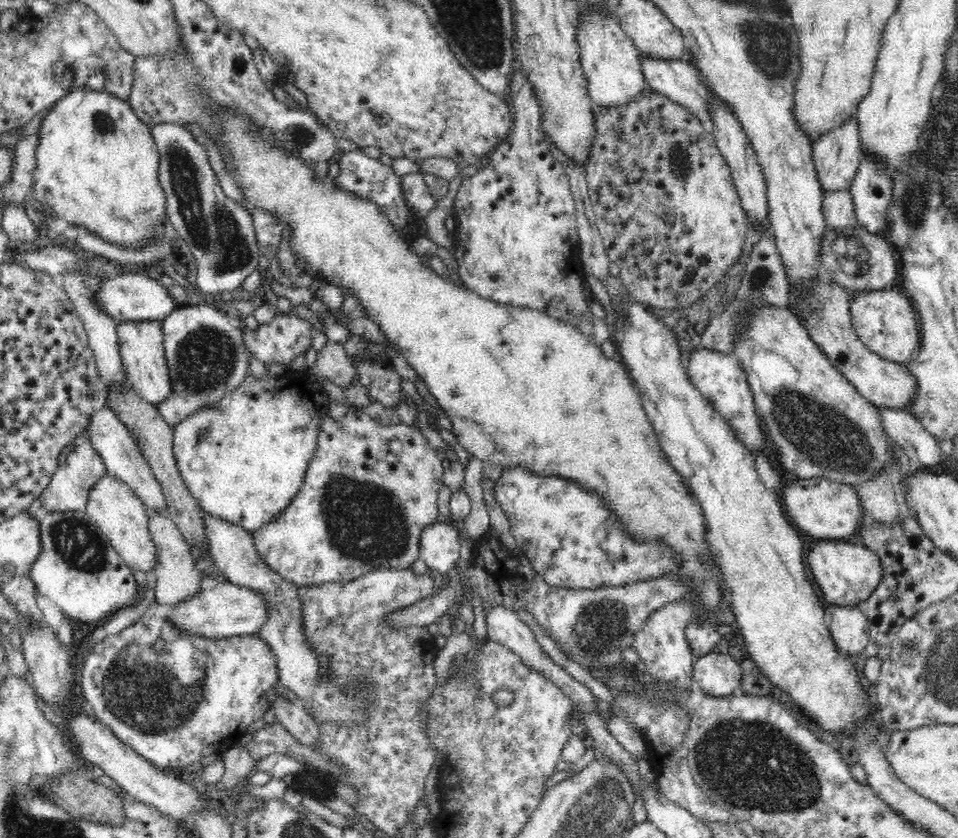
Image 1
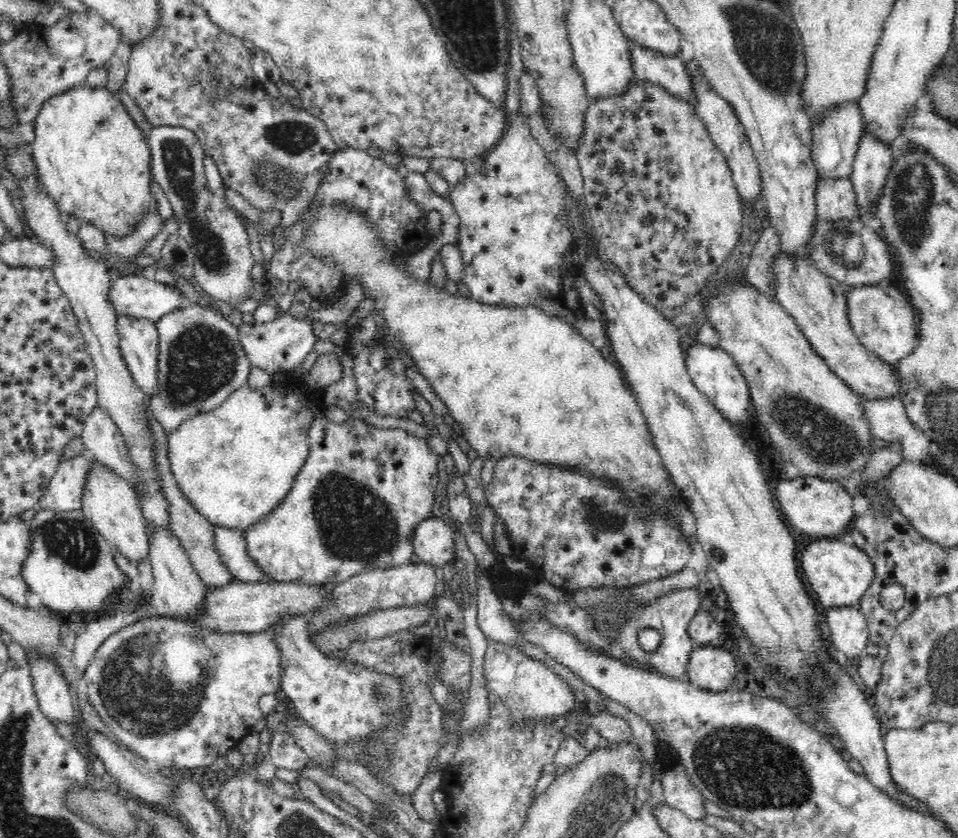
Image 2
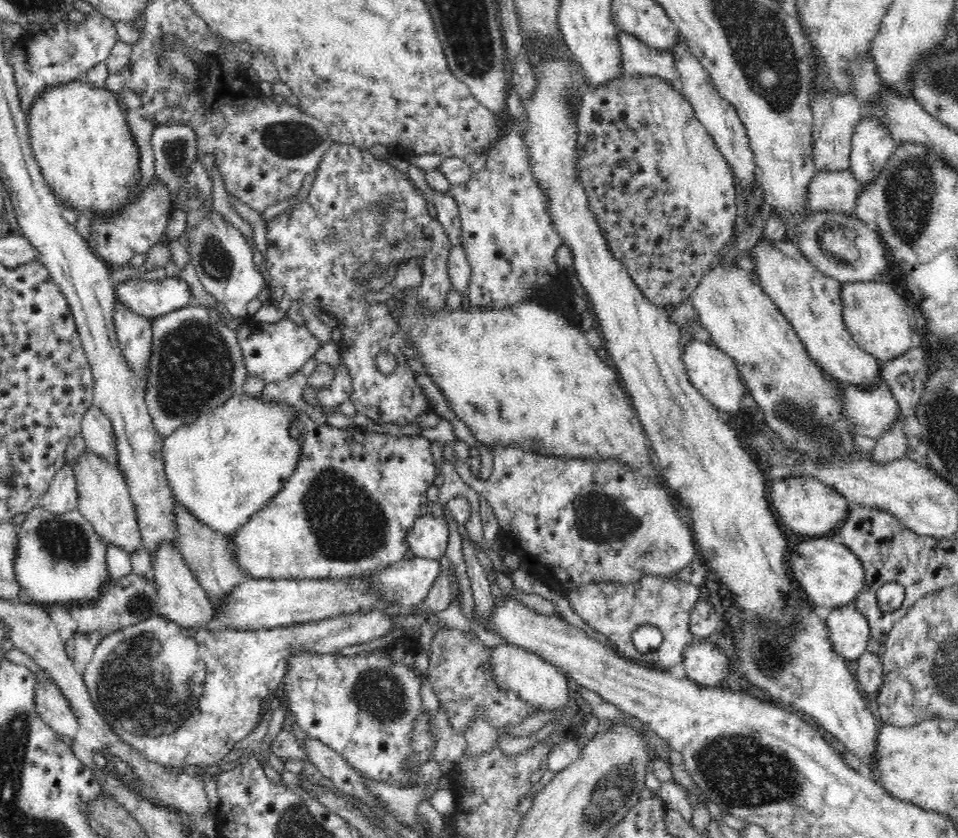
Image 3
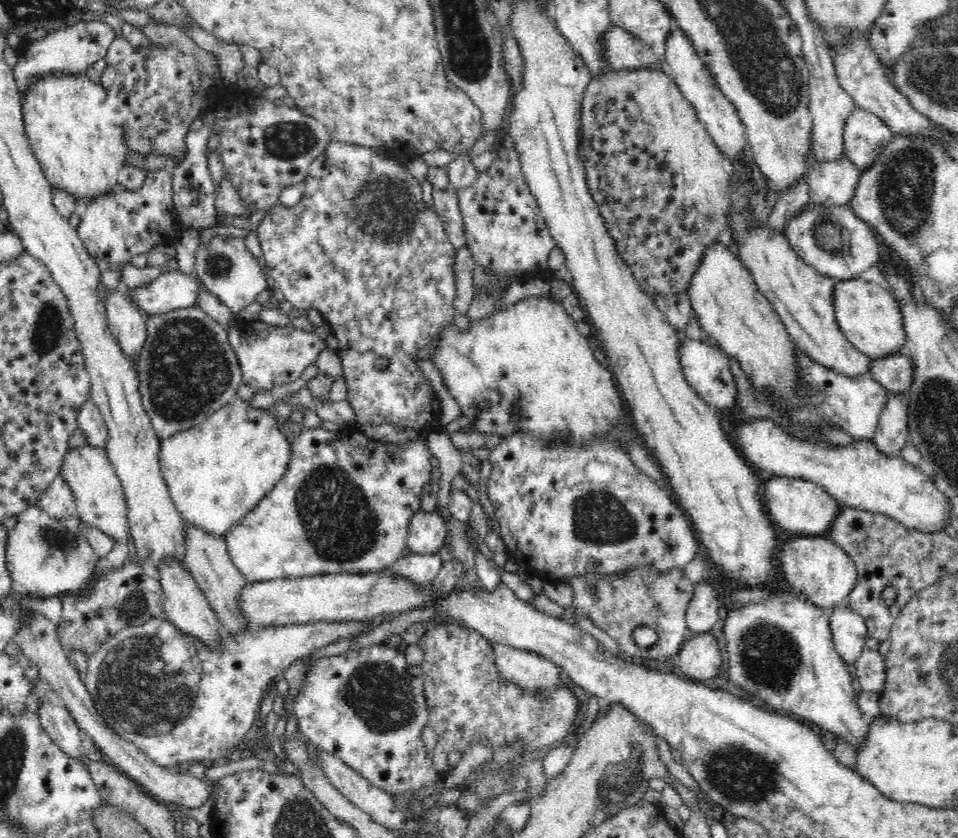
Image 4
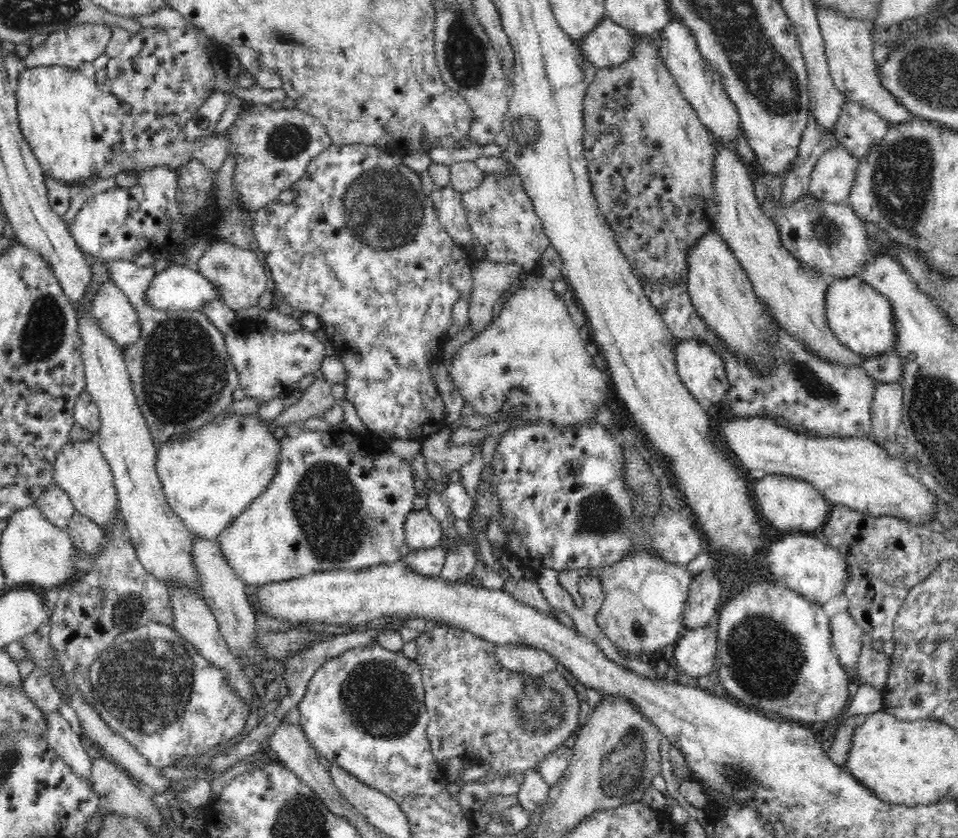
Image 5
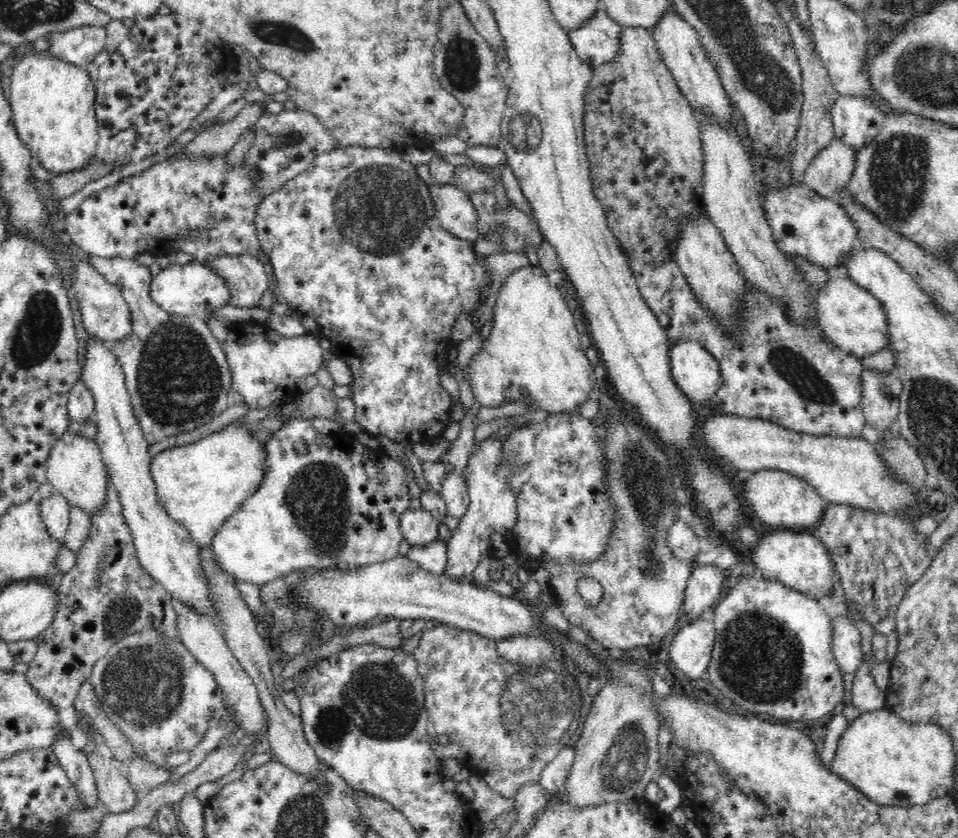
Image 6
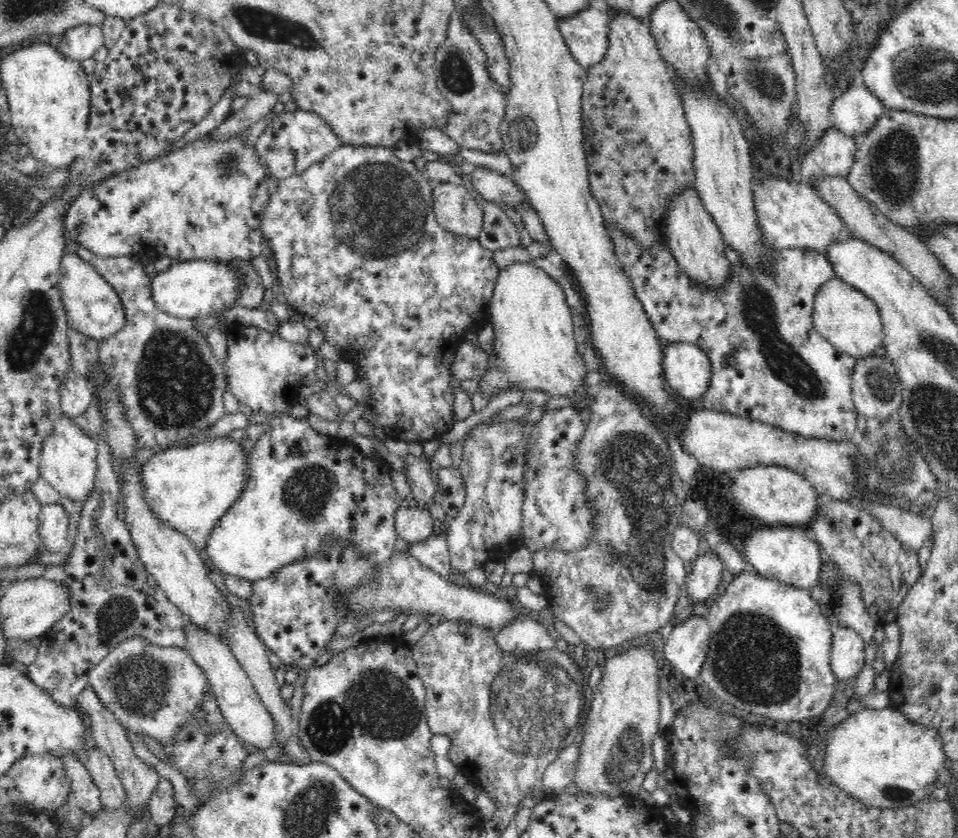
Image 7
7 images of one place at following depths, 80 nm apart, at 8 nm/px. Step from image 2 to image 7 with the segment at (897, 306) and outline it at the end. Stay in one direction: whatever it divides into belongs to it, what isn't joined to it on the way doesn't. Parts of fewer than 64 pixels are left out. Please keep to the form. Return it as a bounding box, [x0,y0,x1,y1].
[811,276,883,357]

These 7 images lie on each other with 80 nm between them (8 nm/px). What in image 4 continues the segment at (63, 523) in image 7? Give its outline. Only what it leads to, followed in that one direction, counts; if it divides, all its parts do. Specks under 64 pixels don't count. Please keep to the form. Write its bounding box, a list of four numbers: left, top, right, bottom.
[37,475,77,520]

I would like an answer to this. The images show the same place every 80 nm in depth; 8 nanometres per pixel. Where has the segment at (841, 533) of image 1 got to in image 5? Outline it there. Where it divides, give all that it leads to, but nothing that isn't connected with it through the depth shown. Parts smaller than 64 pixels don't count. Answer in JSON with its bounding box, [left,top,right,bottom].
[750,474,833,534]

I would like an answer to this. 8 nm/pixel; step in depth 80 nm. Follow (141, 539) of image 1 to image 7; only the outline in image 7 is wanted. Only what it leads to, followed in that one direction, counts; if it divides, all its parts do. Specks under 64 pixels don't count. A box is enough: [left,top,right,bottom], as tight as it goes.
[39,413,97,502]

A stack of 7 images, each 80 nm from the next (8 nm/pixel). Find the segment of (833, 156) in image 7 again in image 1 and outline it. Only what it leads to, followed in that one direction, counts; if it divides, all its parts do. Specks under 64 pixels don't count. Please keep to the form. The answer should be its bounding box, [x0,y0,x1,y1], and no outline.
[822,190,857,232]

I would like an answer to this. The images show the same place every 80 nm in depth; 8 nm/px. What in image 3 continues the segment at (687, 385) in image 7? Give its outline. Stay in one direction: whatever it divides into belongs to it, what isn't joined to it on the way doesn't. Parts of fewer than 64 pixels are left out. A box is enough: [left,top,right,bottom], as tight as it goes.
[683,338,746,416]

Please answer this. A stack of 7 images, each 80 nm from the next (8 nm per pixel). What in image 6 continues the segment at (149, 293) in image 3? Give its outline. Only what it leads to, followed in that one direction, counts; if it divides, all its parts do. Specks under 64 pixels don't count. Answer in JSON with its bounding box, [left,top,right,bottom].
[150,261,230,314]

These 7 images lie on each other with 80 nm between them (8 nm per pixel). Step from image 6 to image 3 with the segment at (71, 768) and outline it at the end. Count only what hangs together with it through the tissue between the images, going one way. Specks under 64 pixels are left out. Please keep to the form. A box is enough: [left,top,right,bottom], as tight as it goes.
[35,674,79,745]

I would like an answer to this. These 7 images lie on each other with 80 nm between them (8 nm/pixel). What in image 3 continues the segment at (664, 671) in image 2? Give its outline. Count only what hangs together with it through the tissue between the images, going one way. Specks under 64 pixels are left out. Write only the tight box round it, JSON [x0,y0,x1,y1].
[568,575,700,672]

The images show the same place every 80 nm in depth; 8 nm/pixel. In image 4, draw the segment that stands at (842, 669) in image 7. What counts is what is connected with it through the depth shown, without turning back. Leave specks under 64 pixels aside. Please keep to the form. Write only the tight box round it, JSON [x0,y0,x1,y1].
[829,605,868,664]

